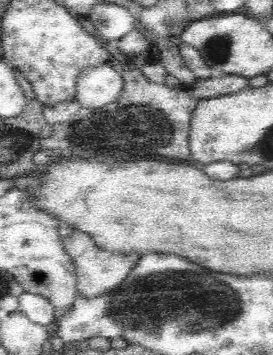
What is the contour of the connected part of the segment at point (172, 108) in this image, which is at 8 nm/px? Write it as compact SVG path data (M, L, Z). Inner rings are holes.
M130 69L121 71L123 77L123 89L118 97L108 105L98 109L81 106L78 113L66 122L57 124L46 124L41 131L40 141L44 150L68 149L72 151L72 161L76 159L90 159L90 161L106 161L102 157L114 157L114 161L130 161L130 159L144 159L152 157L152 151L156 155L164 155L170 159L188 159L190 157L189 147L189 125L190 115L194 111L198 99L192 97L187 88L173 90L165 84L152 83L141 72L141 69Z

